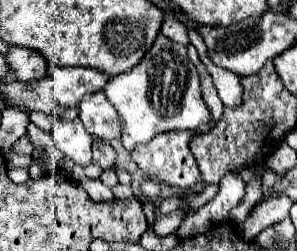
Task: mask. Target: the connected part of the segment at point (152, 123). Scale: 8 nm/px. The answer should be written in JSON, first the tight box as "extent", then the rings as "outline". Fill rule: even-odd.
{"extent":[103,35,211,151],"outline":[[[165,35],[157,37],[153,49],[149,49],[137,69],[111,77],[103,91],[119,113],[123,123],[121,143],[129,151],[139,143],[149,143],[151,137],[159,133],[173,129],[197,129],[211,119],[209,109],[201,97],[199,73],[187,57],[187,47],[167,39]]]}

